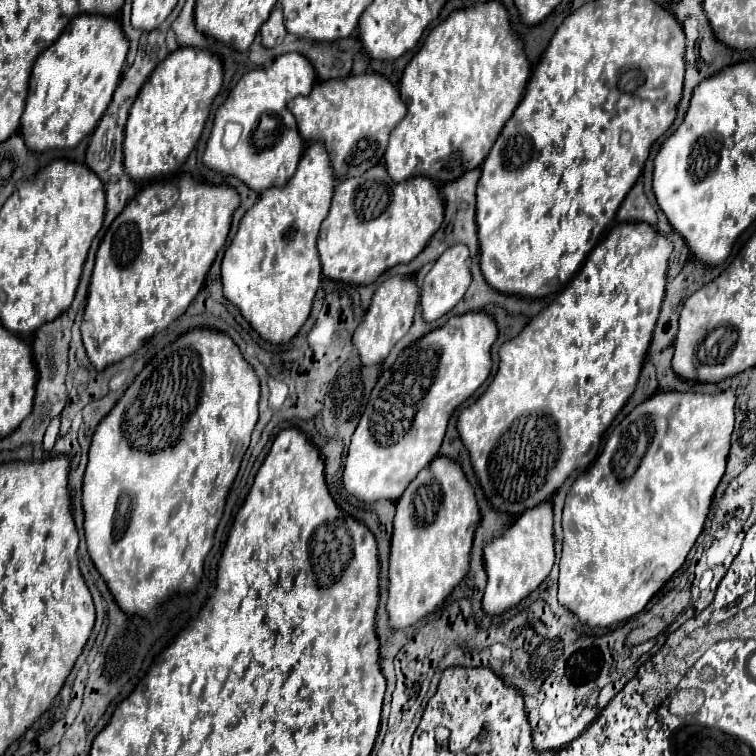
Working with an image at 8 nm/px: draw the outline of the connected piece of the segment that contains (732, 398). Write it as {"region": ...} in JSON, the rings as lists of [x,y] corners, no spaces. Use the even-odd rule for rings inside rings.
{"region":[[[728,389],[718,395],[704,395],[704,393],[656,393],[648,401],[640,403],[634,407],[622,421],[620,425],[610,433],[610,437],[604,443],[604,449],[600,457],[584,471],[578,475],[578,479],[572,483],[570,493],[566,497],[564,513],[562,513],[562,531],[564,531],[564,549],[562,549],[562,559],[560,559],[560,577],[558,577],[558,601],[566,609],[570,609],[580,623],[588,627],[610,627],[616,623],[622,623],[622,619],[630,619],[636,613],[640,613],[646,603],[654,597],[654,593],[682,567],[686,561],[688,551],[696,543],[704,521],[708,517],[708,509],[712,503],[712,495],[726,471],[726,459],[728,459],[728,449],[730,449],[730,435],[734,429],[734,405],[736,405],[736,395]]]}

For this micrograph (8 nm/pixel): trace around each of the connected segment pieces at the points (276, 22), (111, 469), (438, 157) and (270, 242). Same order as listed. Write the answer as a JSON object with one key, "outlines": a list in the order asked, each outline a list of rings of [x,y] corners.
{"outlines":[[[[280,7],[272,9],[268,21],[260,29],[260,35],[262,35],[264,47],[274,47],[274,45],[282,43],[282,39],[286,35],[286,27],[284,27],[284,21],[282,21],[282,9]]],[[[192,329],[178,337],[172,345],[164,347],[134,379],[134,383],[126,389],[122,399],[114,405],[114,409],[98,423],[92,443],[90,443],[90,453],[88,453],[88,465],[84,471],[84,481],[82,481],[82,509],[84,509],[84,529],[86,529],[86,541],[88,541],[88,553],[92,563],[96,565],[98,573],[106,581],[110,593],[114,595],[118,607],[128,613],[128,615],[140,615],[146,621],[156,621],[158,609],[170,601],[174,595],[184,595],[196,591],[202,575],[204,575],[204,561],[206,555],[212,549],[214,541],[214,531],[216,525],[222,517],[226,495],[230,491],[230,485],[240,469],[240,461],[248,449],[250,435],[256,427],[258,421],[258,377],[254,369],[246,363],[242,357],[238,345],[220,331],[212,329]]],[[[486,1],[468,9],[452,11],[448,19],[430,31],[400,79],[400,97],[406,103],[408,113],[402,123],[394,127],[384,153],[388,175],[396,183],[422,175],[430,177],[438,185],[444,185],[462,177],[466,171],[480,167],[504,123],[512,117],[516,105],[520,103],[528,77],[530,63],[526,59],[522,41],[510,29],[508,13],[502,3]]],[[[312,143],[306,147],[302,155],[302,163],[298,163],[296,175],[288,181],[286,187],[270,187],[262,191],[260,199],[240,221],[238,233],[228,245],[222,259],[222,285],[224,297],[234,303],[242,317],[270,343],[282,345],[288,343],[300,327],[306,323],[314,293],[320,285],[320,259],[316,251],[316,237],[324,217],[328,215],[328,207],[332,203],[334,193],[334,173],[330,167],[328,153],[322,143]]]]}

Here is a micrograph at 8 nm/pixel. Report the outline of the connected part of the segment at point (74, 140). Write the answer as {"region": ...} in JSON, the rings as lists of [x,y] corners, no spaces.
{"region":[[[80,15],[70,21],[60,39],[38,55],[26,97],[20,133],[30,151],[76,147],[88,137],[106,111],[122,75],[128,43],[114,17]]]}

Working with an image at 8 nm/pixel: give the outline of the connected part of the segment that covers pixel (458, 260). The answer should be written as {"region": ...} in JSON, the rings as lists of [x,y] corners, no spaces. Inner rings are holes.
{"region":[[[460,243],[446,249],[432,265],[420,291],[424,321],[432,323],[452,311],[454,305],[464,297],[470,281],[468,247]]]}

